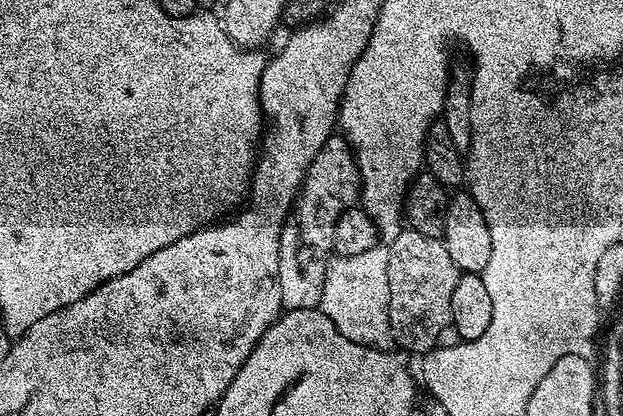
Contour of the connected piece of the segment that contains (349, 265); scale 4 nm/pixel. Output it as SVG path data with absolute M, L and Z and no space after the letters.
M378 244L359 255L334 257L334 262L323 270L324 288L321 289L319 309L343 336L377 349L390 349L393 344L390 332L390 288L387 281L388 255L388 249Z

